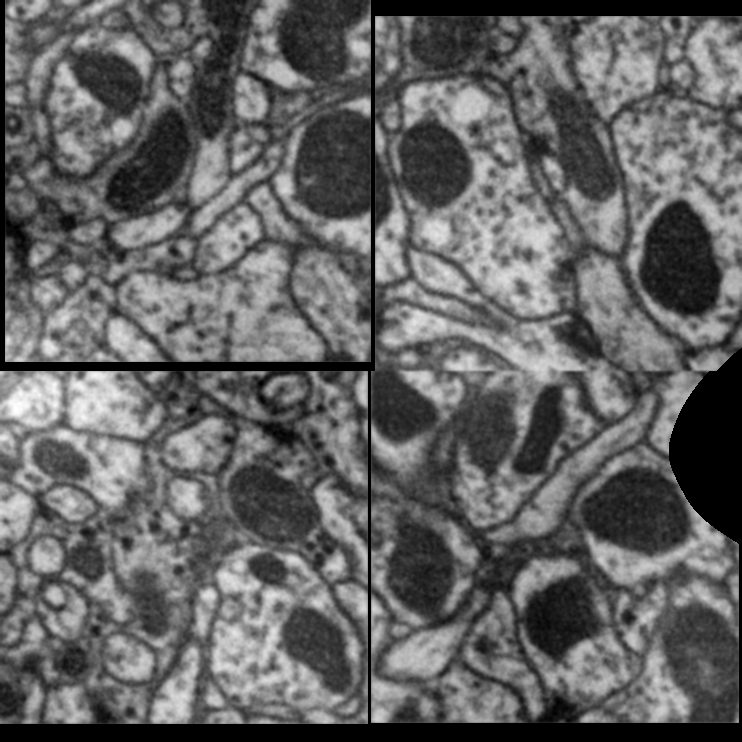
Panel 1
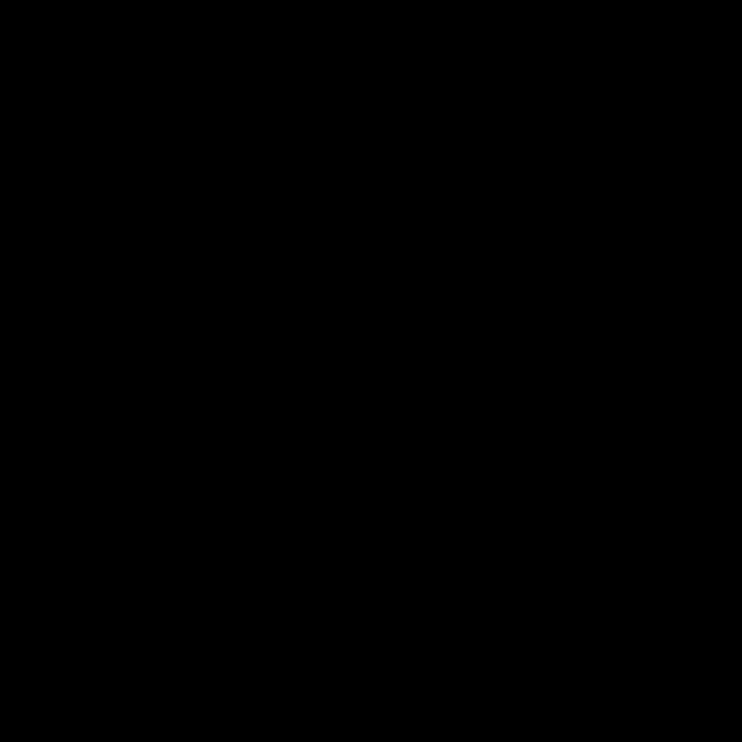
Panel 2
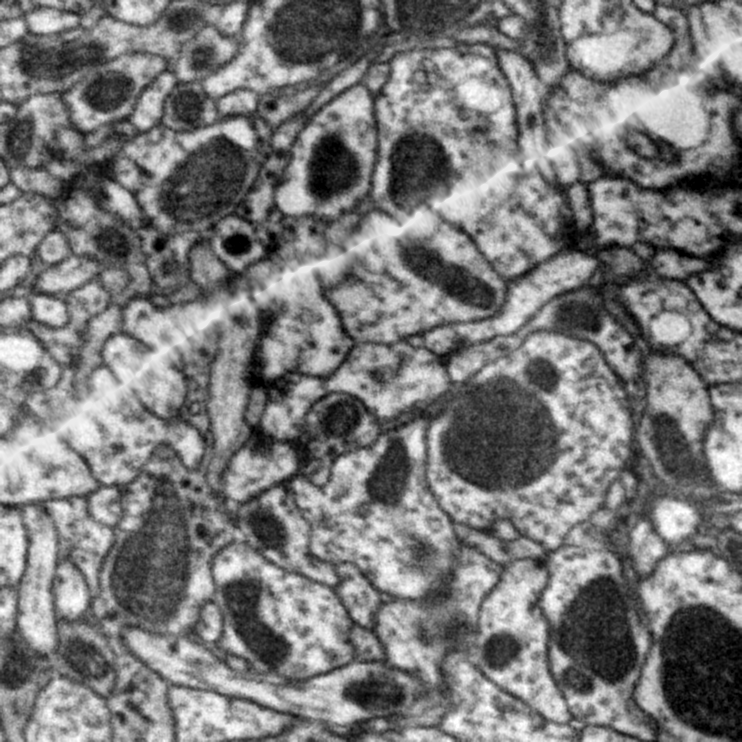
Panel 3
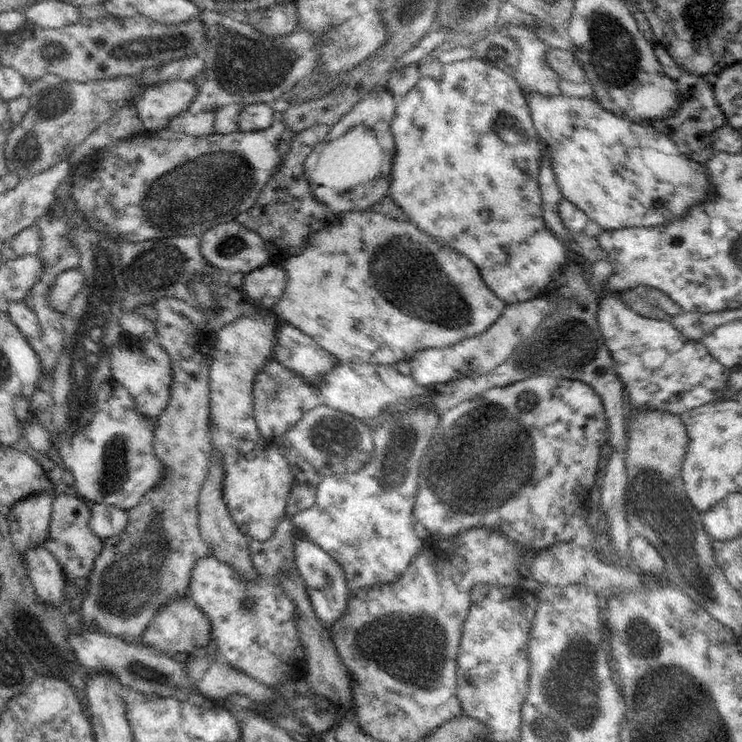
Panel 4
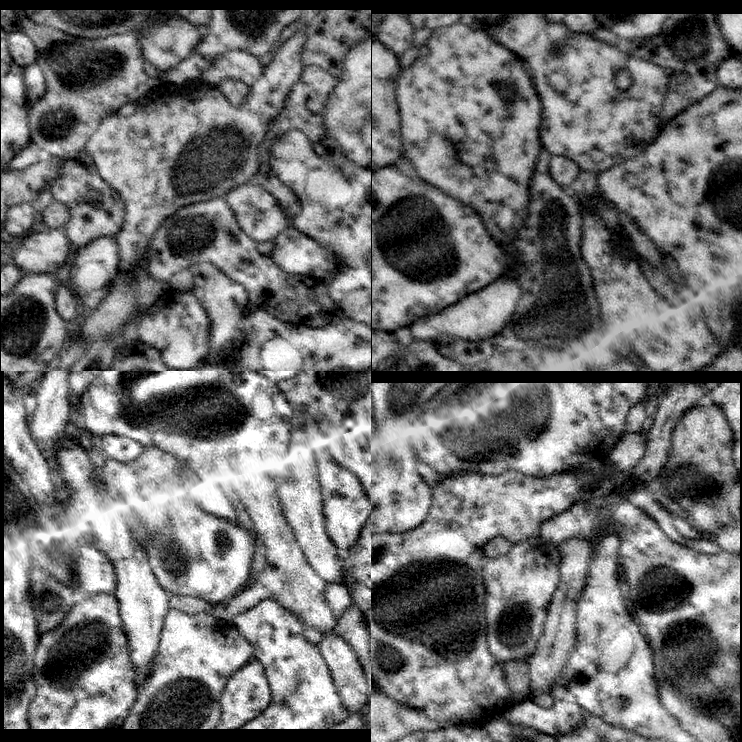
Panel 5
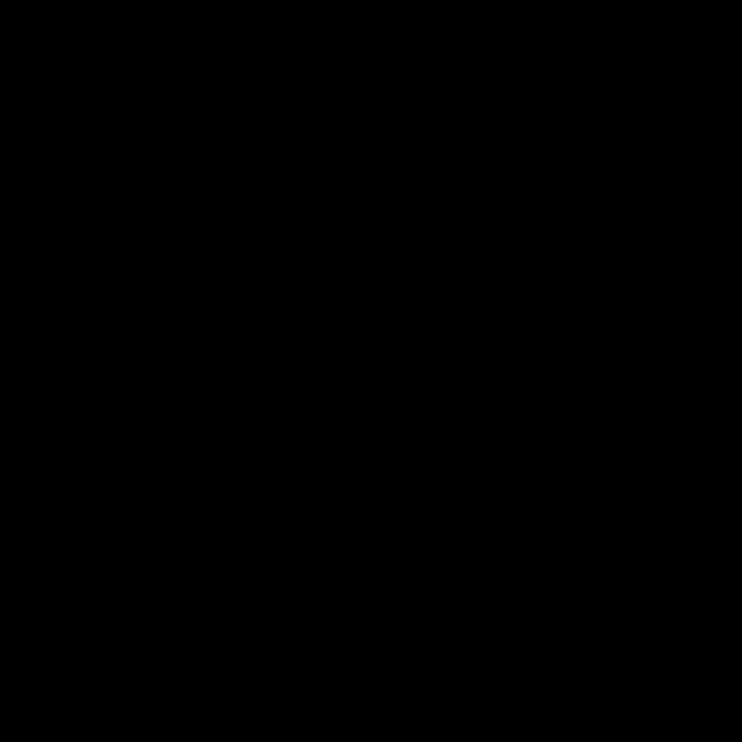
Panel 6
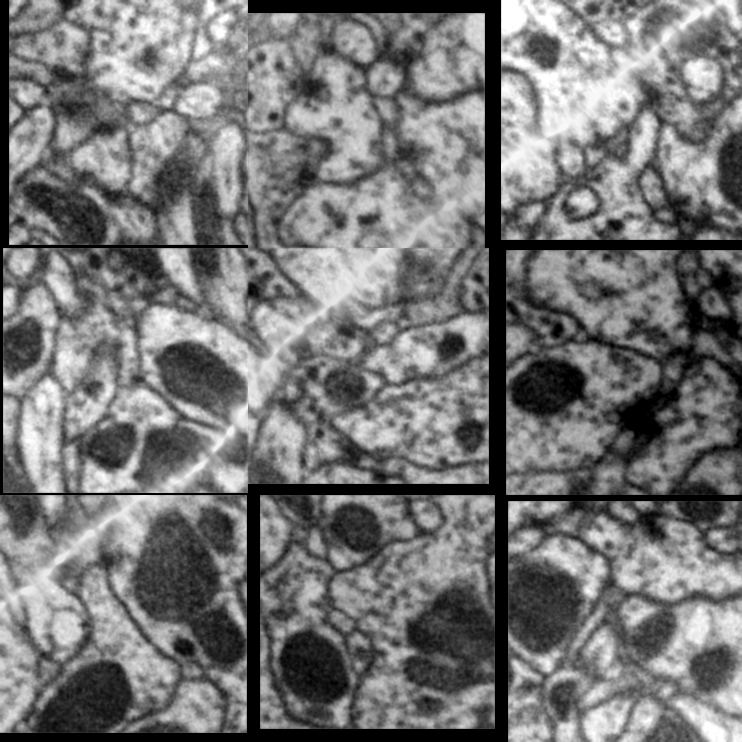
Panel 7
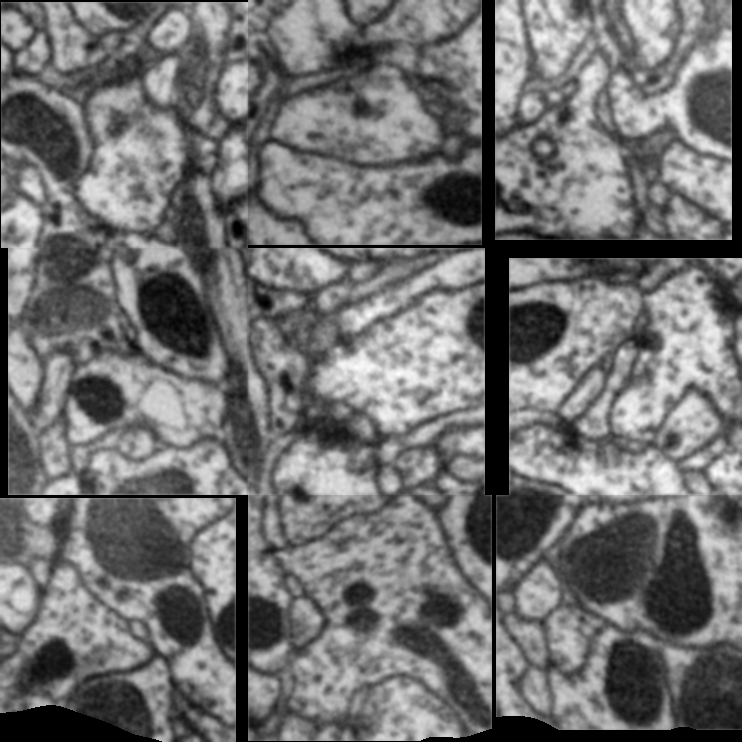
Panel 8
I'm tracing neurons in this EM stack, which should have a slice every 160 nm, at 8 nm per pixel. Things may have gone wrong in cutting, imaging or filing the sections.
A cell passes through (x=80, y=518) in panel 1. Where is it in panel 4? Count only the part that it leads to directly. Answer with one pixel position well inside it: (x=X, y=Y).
(x=109, y=522)

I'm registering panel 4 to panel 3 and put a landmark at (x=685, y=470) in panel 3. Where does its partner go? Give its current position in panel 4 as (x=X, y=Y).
(x=647, y=490)

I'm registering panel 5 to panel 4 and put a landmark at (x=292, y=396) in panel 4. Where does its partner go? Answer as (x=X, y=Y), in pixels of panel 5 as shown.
(x=295, y=364)

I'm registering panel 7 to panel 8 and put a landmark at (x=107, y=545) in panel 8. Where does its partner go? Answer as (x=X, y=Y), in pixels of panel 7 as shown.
(x=149, y=580)

